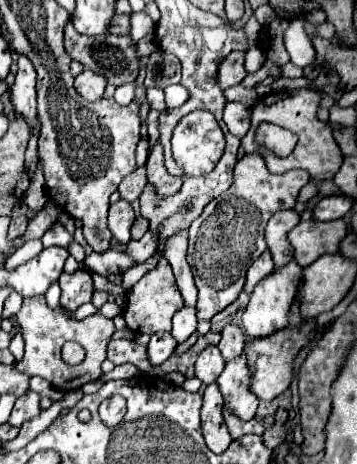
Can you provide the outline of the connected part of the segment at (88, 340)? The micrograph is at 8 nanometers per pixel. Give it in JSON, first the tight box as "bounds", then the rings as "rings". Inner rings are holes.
{"bounds":[16,295,116,391],"rings":[[[38,295],[38,297],[24,299],[22,309],[16,313],[16,321],[18,321],[20,329],[22,329],[22,337],[24,337],[24,343],[26,343],[24,359],[20,363],[16,363],[18,371],[44,377],[46,381],[50,381],[60,391],[80,389],[82,385],[100,379],[100,375],[102,375],[100,365],[106,359],[108,343],[110,343],[110,339],[112,339],[112,335],[116,331],[112,319],[106,319],[100,313],[96,313],[96,315],[86,317],[86,319],[80,321],[72,313],[64,311],[62,307],[50,309],[48,303],[46,303],[46,297]],[[70,339],[82,343],[82,347],[86,349],[86,359],[76,367],[66,365],[62,361],[62,357],[60,357],[62,345],[66,341],[70,341]]]}

